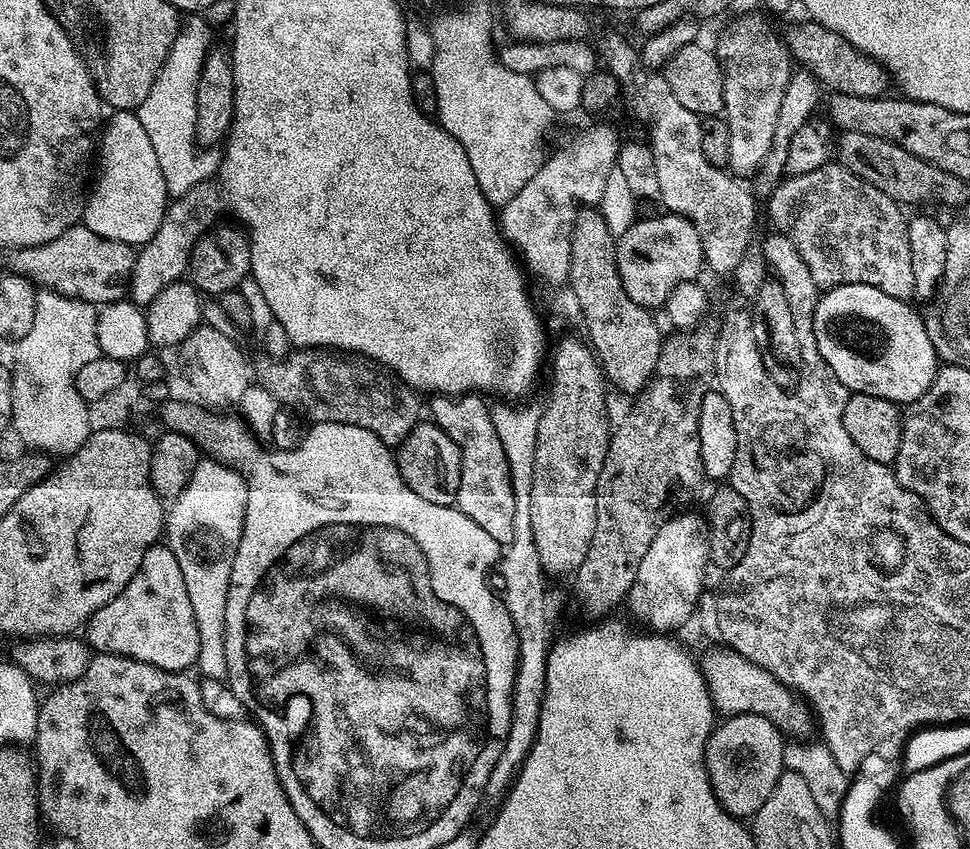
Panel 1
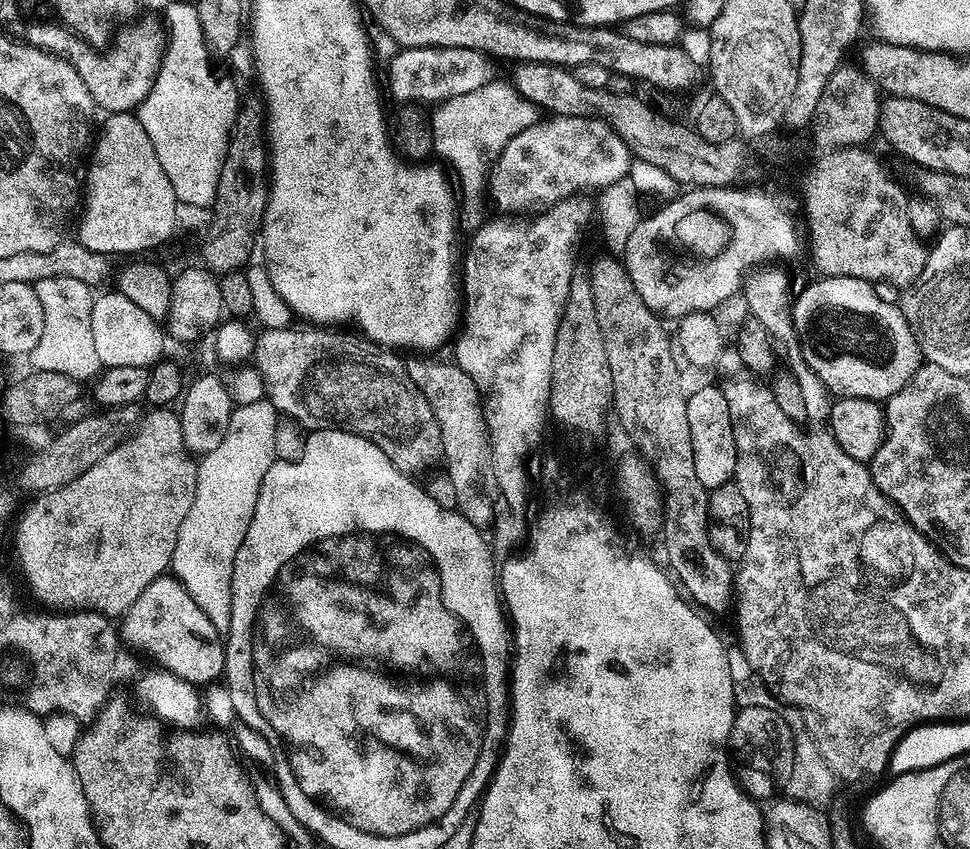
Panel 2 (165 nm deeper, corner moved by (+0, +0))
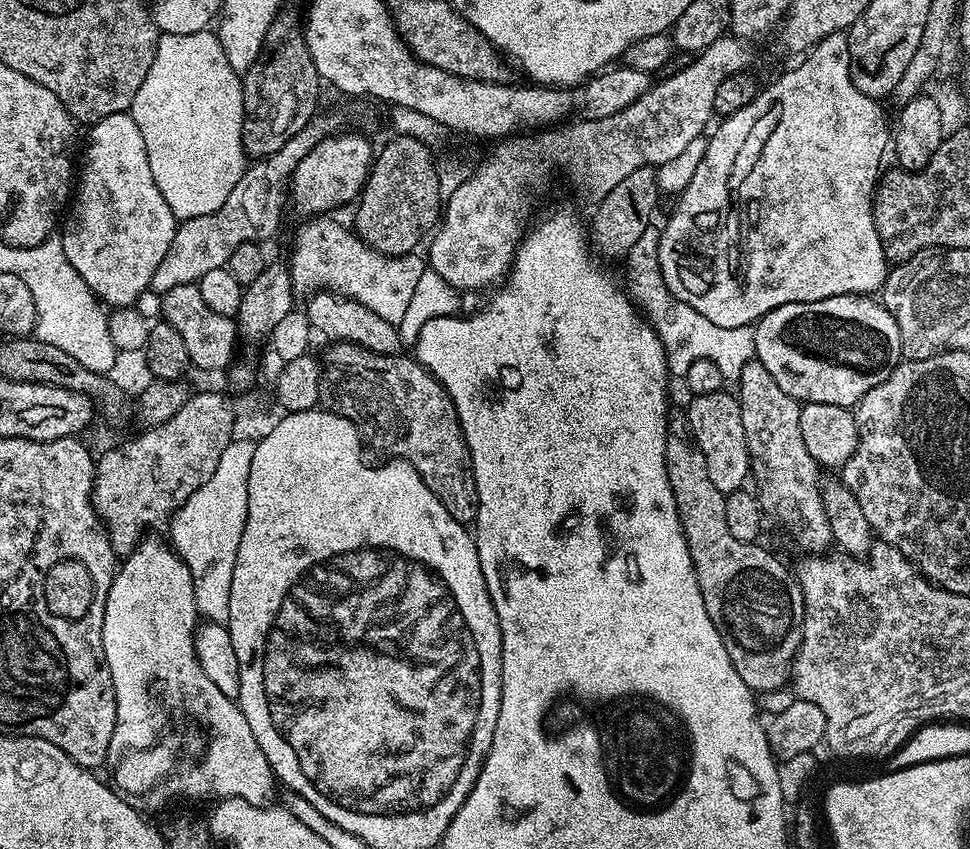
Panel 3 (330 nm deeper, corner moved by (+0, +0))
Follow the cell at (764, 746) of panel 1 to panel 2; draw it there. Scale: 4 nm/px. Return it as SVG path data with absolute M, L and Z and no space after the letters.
M756 706L737 711L729 743L737 779L754 800L771 801L784 788L793 769L796 739L795 729L785 722L779 709Z

